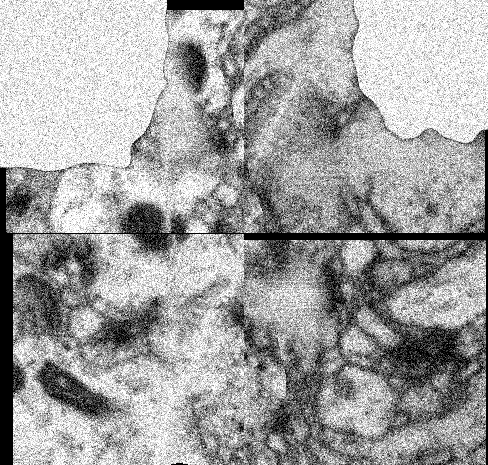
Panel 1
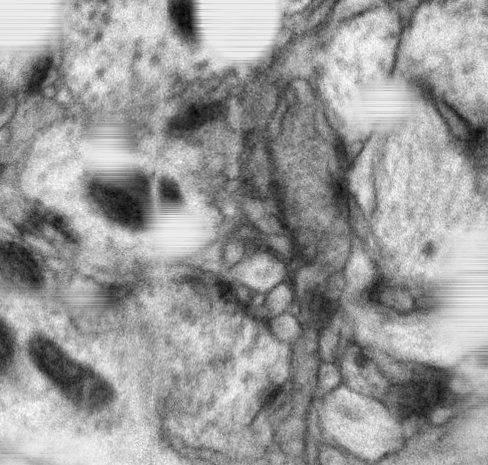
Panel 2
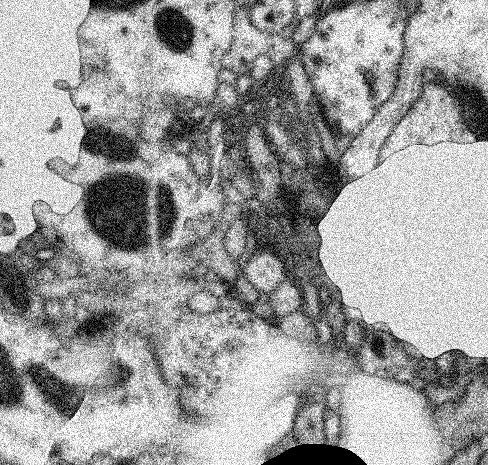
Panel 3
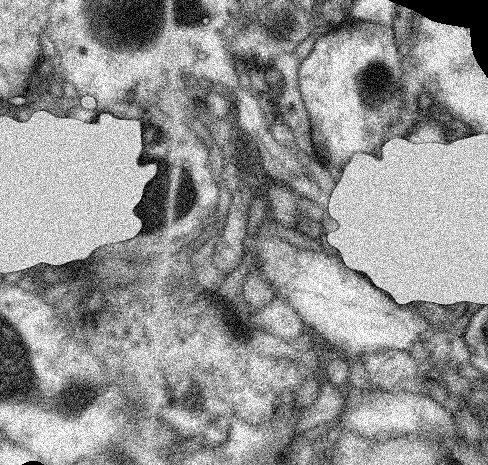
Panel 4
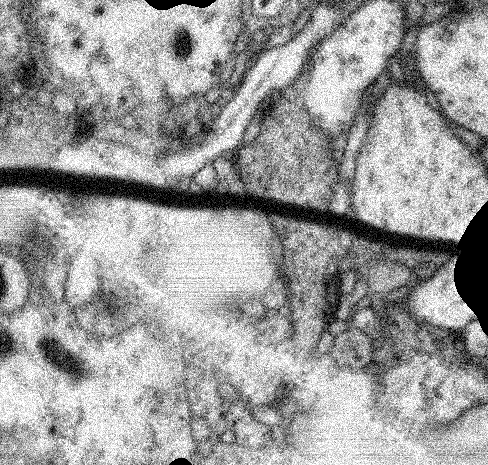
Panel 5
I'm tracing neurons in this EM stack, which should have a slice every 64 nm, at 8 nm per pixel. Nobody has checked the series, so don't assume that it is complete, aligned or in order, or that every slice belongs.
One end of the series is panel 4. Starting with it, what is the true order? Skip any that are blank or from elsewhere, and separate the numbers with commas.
4, 3, 2, 1, 5

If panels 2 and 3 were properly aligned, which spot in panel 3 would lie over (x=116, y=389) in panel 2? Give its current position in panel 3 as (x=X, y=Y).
(x=131, y=367)

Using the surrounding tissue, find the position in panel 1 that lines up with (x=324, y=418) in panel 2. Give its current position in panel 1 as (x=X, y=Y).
(x=329, y=402)

